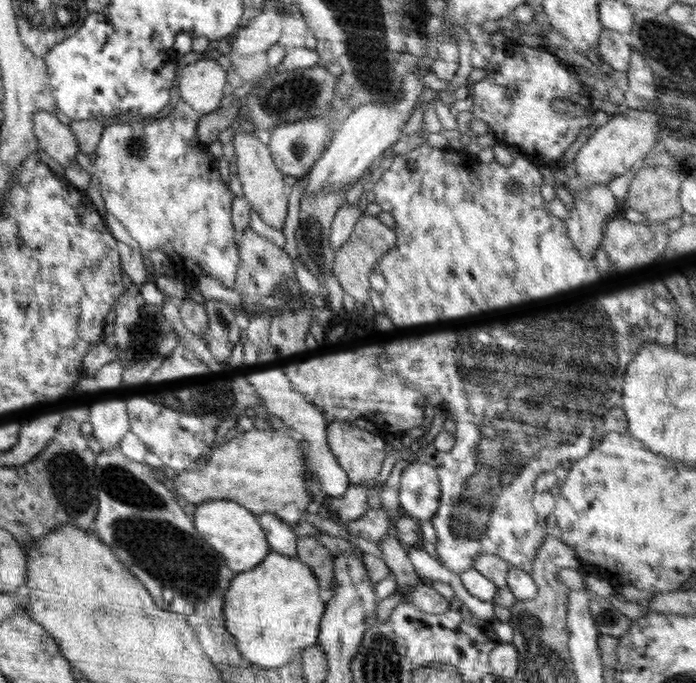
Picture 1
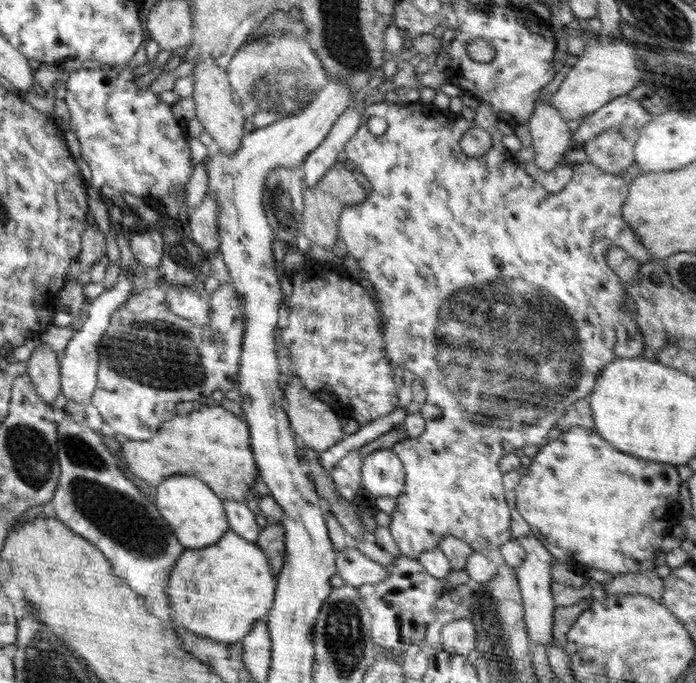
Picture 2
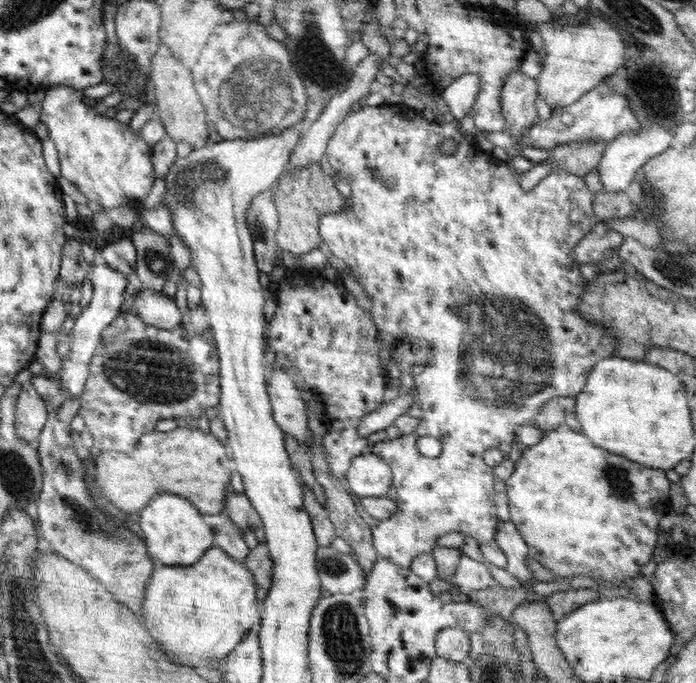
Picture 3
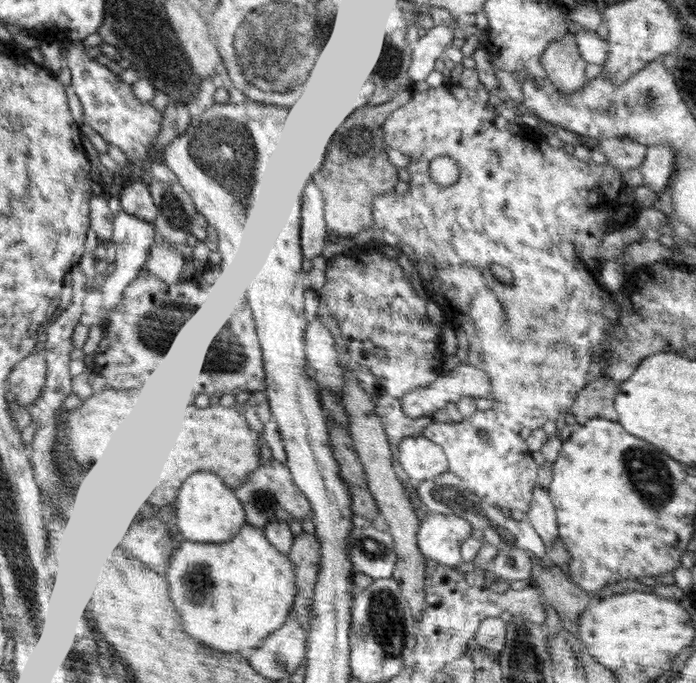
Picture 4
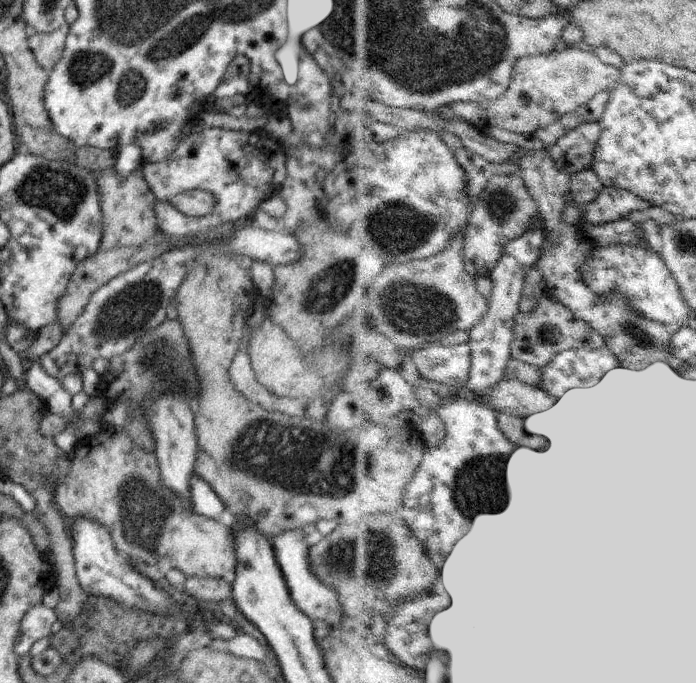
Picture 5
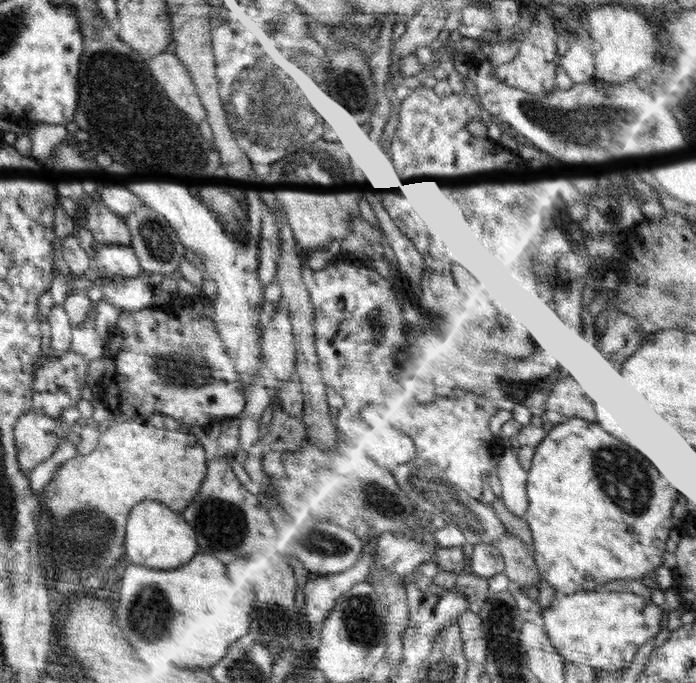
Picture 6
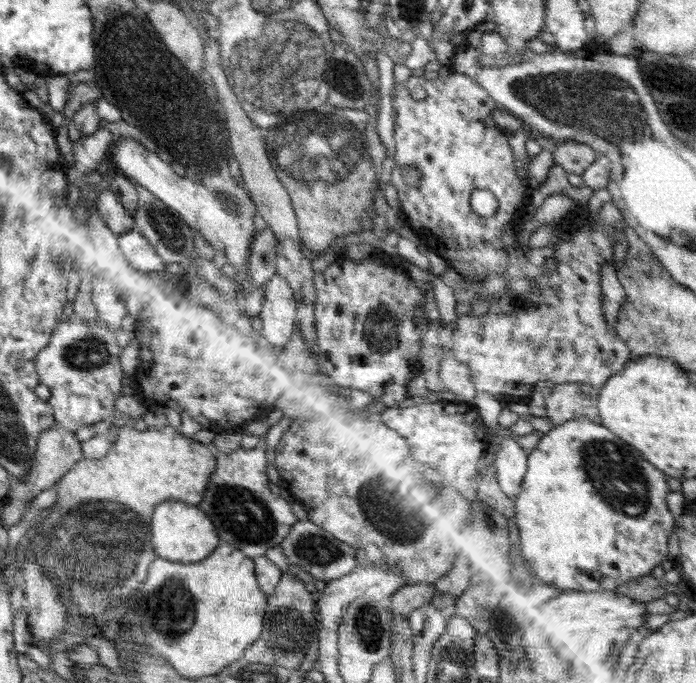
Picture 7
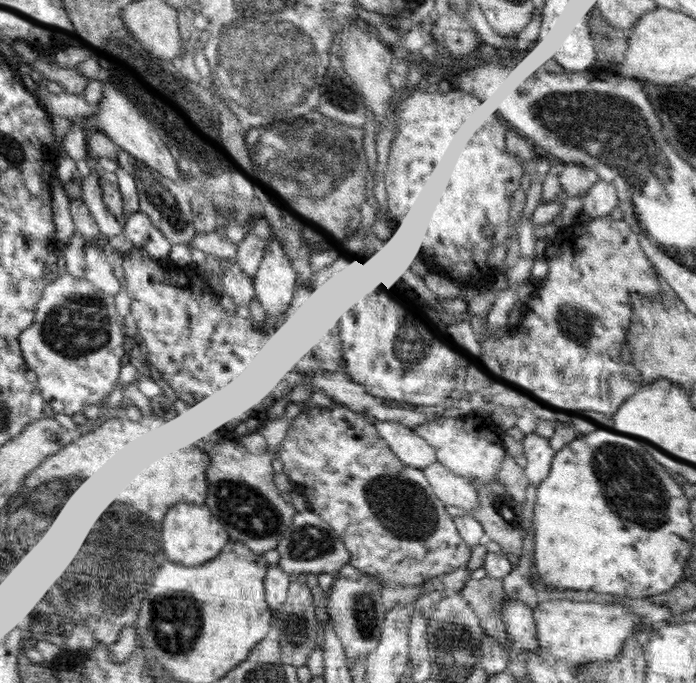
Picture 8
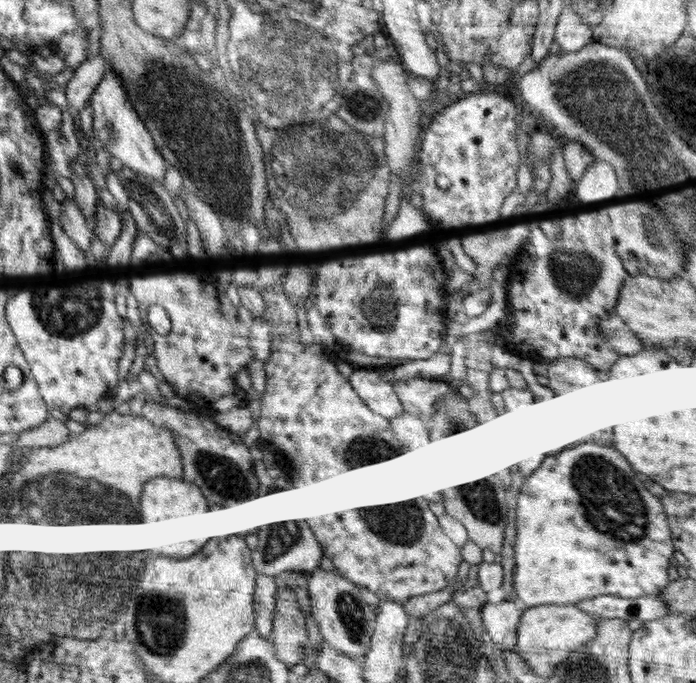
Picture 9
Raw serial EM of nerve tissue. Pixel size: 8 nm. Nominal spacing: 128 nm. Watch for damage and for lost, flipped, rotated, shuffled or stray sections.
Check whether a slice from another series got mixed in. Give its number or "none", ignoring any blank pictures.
5

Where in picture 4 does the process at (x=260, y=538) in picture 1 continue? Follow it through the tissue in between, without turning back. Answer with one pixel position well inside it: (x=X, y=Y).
(x=206, y=510)

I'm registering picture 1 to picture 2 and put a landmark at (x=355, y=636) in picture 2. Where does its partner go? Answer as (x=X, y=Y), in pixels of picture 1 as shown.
(x=399, y=663)

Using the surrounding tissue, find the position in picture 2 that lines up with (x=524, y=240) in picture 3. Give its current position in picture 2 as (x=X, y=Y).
(x=546, y=241)

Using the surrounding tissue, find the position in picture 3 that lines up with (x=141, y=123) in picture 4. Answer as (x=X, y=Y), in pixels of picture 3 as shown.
(x=122, y=170)

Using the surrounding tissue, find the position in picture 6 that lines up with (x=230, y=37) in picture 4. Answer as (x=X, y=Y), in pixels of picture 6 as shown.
(x=225, y=99)

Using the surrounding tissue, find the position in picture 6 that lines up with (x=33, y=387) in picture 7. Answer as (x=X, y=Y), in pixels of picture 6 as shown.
(x=10, y=386)

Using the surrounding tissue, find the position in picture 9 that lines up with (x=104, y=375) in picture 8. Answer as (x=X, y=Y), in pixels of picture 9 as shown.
(x=102, y=362)

